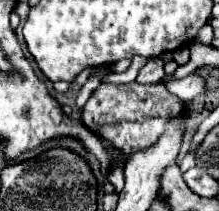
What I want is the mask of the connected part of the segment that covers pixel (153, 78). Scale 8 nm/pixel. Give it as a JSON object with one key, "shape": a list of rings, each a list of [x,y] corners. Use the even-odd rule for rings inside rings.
{"shape":[[[160,58],[148,60],[146,66],[140,70],[138,74],[138,82],[140,84],[152,84],[152,82],[160,82],[164,78],[164,62]]]}

